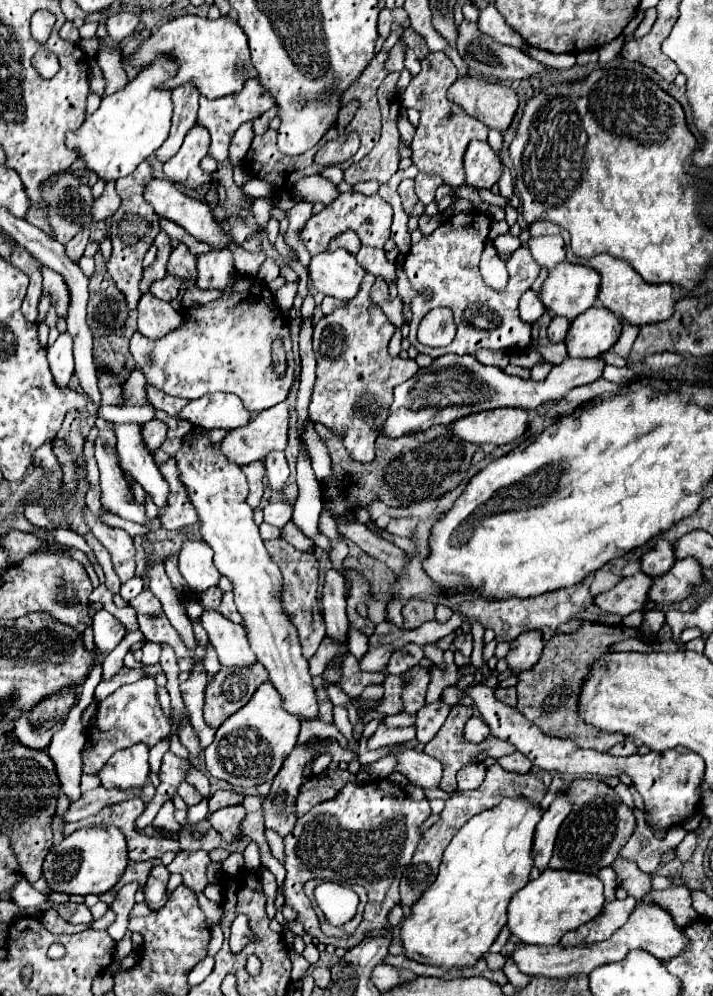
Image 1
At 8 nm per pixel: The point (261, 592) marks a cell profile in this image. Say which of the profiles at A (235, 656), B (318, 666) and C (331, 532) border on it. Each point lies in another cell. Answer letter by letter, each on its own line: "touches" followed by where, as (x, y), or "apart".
A: touches (248, 643)
B: touches (309, 669)
C: apart

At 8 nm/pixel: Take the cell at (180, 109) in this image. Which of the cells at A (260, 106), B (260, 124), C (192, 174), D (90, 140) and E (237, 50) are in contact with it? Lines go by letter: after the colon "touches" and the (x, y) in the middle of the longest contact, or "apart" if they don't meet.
A: touches (198, 108)
B: apart
C: touches (181, 144)
D: touches (170, 122)
E: touches (189, 82)

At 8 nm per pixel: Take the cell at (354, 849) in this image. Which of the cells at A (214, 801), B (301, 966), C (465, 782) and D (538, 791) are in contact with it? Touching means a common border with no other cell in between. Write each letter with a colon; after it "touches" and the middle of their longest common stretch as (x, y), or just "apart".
A: apart
B: apart
C: apart
D: touches (412, 855)

